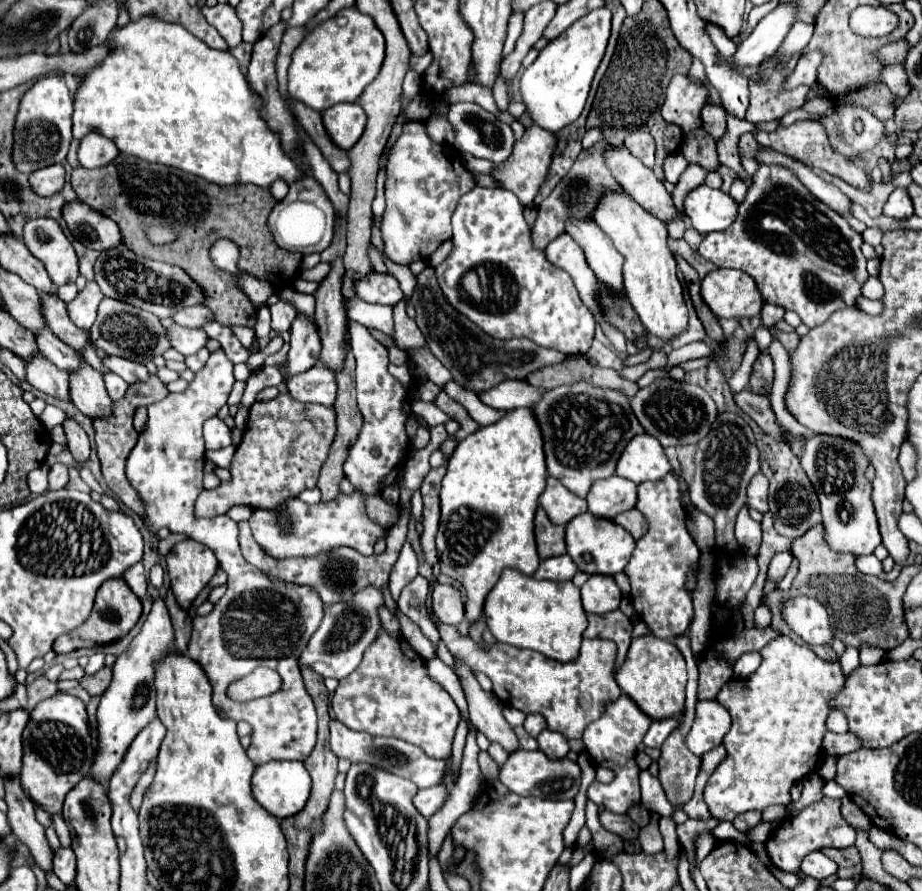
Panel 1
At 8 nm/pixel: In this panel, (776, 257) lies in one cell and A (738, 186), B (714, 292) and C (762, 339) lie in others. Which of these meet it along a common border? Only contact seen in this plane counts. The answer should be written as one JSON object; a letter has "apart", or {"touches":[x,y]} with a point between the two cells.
{"A":{"touches":[745,194]},"B":{"touches":[749,275]},"C":"apart"}

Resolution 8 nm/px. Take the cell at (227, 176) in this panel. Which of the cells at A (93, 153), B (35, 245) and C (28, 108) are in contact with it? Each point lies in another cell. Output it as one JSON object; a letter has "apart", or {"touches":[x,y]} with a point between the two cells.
{"A":{"touches":[110,140]},"B":"apart","C":{"touches":[71,116]}}

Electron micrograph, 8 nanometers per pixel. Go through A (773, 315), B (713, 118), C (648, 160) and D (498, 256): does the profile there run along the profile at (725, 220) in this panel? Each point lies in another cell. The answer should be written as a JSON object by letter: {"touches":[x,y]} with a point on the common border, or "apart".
{"A":"apart","B":"apart","C":"apart","D":"apart"}

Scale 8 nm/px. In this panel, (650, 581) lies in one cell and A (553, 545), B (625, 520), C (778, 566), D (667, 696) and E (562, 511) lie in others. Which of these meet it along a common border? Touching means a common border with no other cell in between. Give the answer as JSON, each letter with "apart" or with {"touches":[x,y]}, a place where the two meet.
{"A":"apart","B":{"touches":[646,522]},"C":"apart","D":{"touches":[660,637]},"E":"apart"}

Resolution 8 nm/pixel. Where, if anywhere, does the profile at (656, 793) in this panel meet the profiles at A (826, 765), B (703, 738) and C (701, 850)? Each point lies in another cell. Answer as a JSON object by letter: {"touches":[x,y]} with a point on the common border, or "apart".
{"A":"apart","B":"apart","C":"apart"}

